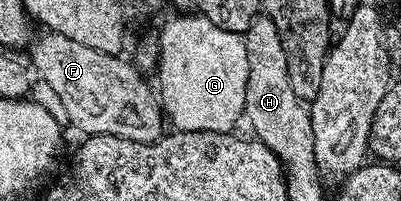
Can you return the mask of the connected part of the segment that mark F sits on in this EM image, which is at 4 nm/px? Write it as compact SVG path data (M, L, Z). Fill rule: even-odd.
M46 31L44 35L32 41L31 68L36 75L37 72L41 75L40 83L44 87L58 94L69 124L85 132L81 134L86 137L122 136L144 144L161 139L163 109L136 64L128 59L120 60L120 55L112 52L100 52L83 42L75 42L58 32Z

